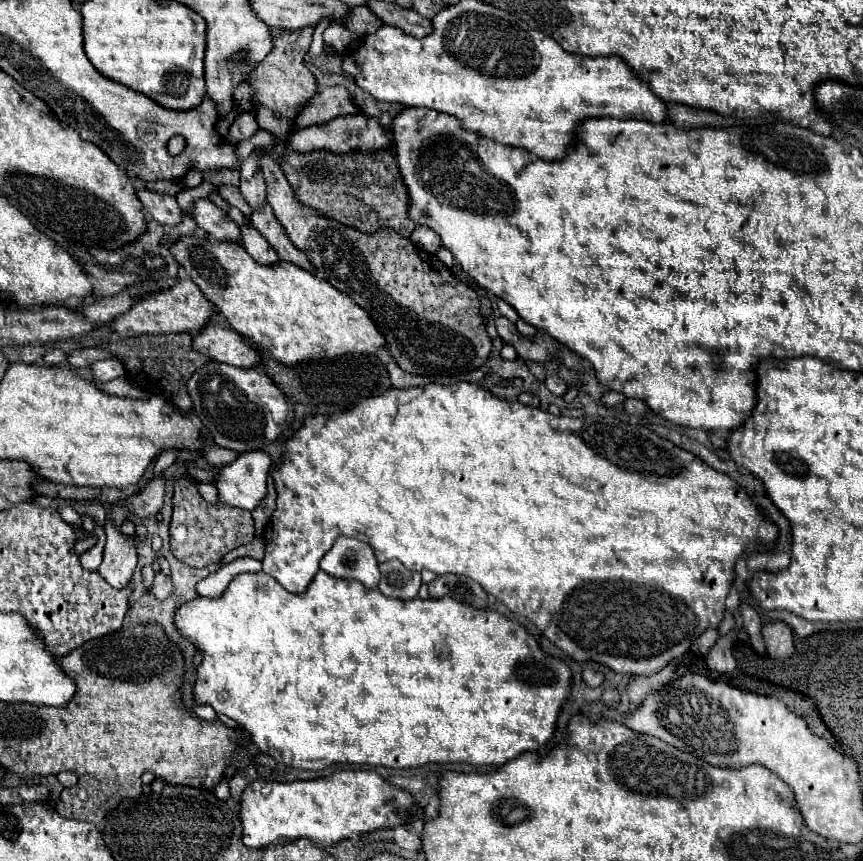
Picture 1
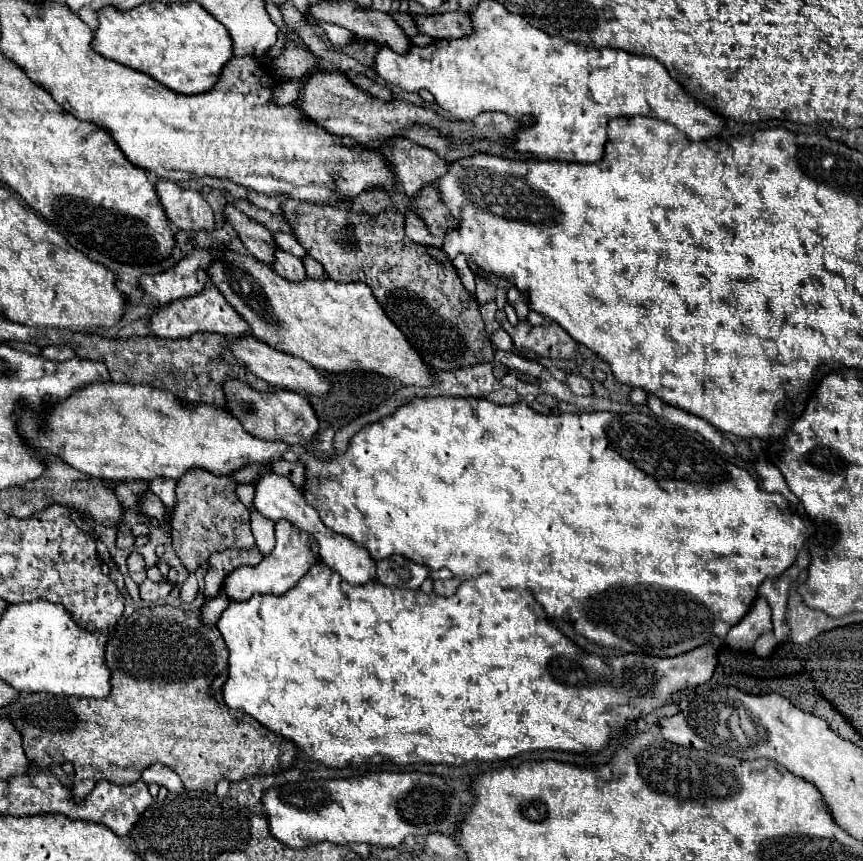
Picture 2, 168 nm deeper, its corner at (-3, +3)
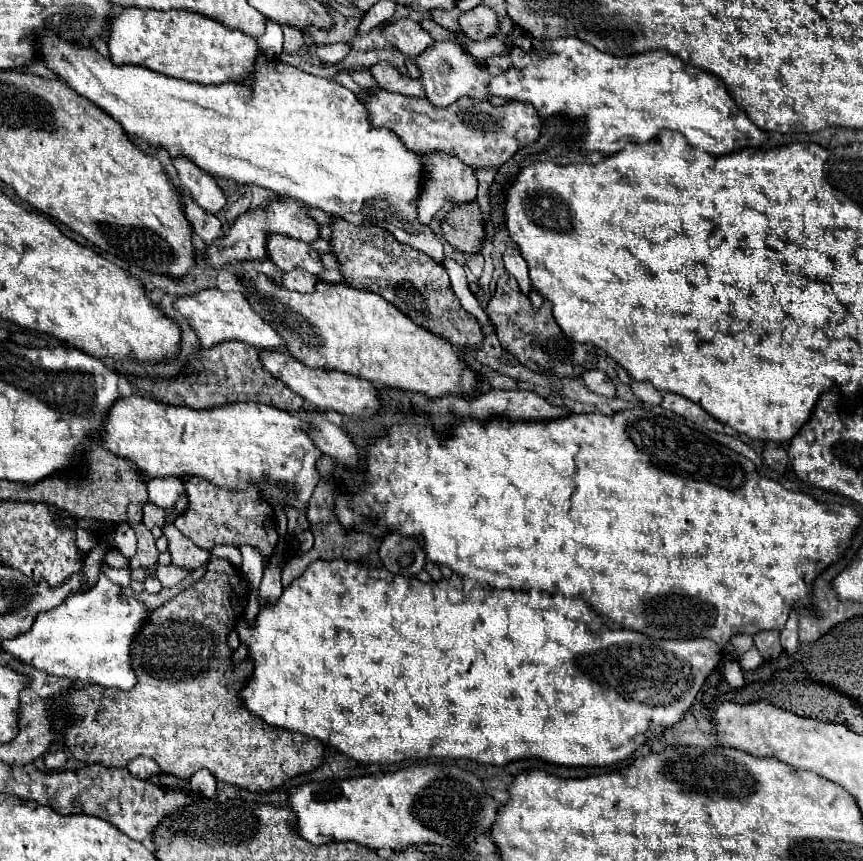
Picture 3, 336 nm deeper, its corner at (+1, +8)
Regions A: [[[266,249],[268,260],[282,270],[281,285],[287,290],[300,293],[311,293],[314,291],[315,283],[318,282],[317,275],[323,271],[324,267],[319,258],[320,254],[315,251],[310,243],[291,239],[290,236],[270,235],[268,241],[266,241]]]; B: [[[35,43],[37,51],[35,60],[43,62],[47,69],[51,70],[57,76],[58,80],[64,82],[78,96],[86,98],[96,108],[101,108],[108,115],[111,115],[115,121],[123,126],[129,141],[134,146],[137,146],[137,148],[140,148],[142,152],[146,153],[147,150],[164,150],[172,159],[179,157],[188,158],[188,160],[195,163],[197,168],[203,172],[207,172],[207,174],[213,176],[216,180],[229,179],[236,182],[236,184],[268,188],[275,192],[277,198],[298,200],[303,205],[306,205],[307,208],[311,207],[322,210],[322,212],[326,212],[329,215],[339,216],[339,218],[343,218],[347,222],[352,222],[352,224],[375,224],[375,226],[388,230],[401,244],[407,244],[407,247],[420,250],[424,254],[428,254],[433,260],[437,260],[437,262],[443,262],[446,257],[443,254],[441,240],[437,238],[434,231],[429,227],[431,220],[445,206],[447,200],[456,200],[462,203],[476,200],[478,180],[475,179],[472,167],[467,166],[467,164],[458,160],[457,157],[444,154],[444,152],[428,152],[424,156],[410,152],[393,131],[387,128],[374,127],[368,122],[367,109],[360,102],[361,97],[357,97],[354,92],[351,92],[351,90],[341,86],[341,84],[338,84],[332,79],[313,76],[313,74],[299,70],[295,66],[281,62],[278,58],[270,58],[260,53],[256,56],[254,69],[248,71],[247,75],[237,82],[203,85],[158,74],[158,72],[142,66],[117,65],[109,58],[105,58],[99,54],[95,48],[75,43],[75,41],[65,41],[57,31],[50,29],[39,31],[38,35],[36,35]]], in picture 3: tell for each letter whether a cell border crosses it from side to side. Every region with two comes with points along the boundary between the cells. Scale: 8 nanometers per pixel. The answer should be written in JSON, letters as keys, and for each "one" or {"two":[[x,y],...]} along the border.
{"A":{"two":[[282,273],[295,267],[301,267],[316,276]]},"B":{"two":[[423,156],[419,193],[414,199],[414,205],[415,216],[428,227]]}}

